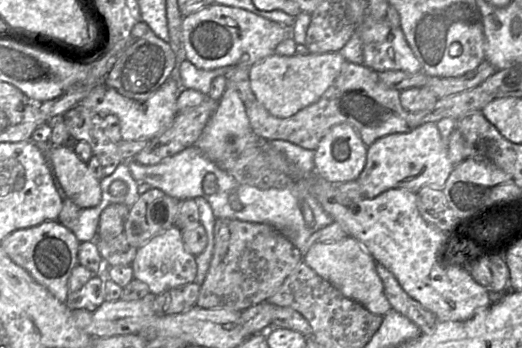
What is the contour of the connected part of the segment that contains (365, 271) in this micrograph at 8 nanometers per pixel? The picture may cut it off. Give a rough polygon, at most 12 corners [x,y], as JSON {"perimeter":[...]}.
{"perimeter":[[355,238],[314,244],[303,262],[371,313],[392,308]]}

